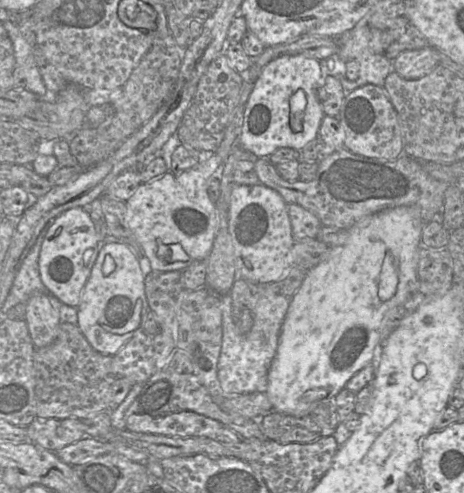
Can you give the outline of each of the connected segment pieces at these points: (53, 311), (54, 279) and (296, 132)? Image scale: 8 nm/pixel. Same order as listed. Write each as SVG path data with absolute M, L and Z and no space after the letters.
M37 293L29 297L26 302L25 321L36 348L52 344L62 323L59 310L53 306L49 293Z
M83 207L62 212L51 221L42 242L38 264L43 284L61 302L77 308L100 248L93 221Z
M283 54L259 72L244 109L239 146L255 157L267 158L278 148L300 150L316 139L325 116L317 89L323 87L320 62L304 55Z

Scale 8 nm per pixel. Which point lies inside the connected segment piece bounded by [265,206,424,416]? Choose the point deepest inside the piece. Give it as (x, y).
(332, 325)

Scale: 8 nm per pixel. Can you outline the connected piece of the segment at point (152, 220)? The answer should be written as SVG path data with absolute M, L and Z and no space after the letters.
M200 151L199 162L194 167L181 172L166 172L149 182L141 183L125 202L126 222L152 270L182 271L194 261L207 259L217 232L216 204L209 197L208 181L223 163L217 153Z

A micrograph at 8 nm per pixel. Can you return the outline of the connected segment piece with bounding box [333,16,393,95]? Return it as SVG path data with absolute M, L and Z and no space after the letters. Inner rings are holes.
M366 16L358 22L353 29L345 32L337 38L339 43L337 57L340 60L339 69L337 69L333 75L340 80L345 95L366 84L373 84L382 87L386 77L393 71L392 60L387 58L384 54L382 33L382 30L371 27L367 24ZM349 60L356 60L359 64L359 76L354 81L350 81L344 76L344 63Z

